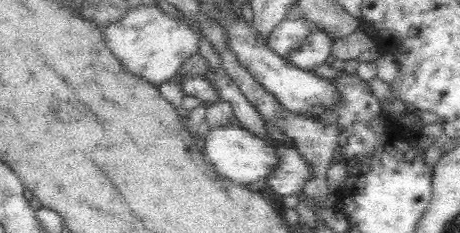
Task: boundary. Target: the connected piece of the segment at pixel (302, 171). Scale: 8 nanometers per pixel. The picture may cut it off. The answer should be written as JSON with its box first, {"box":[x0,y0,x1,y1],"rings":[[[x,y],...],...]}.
{"box":[266,140,312,196],"rings":[[[278,140],[269,141],[276,148],[279,162],[278,167],[266,180],[266,186],[275,190],[279,196],[298,195],[312,177],[311,165],[297,149],[287,147]]]}

